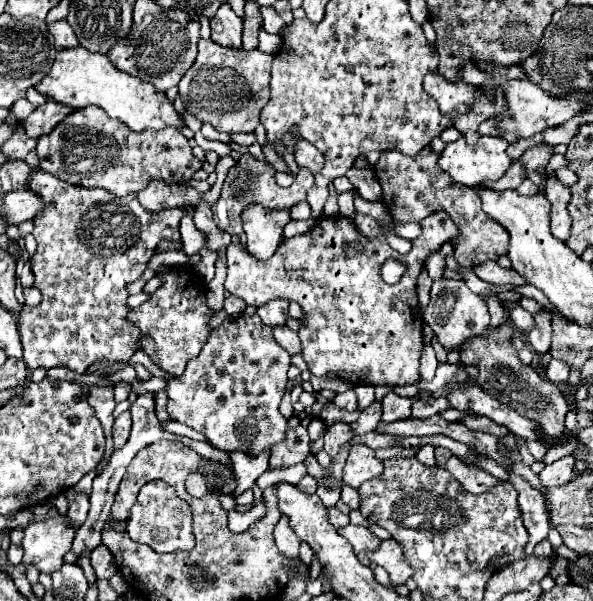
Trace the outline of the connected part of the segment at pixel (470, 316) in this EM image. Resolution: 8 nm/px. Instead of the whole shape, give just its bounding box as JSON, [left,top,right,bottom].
[424,278,490,350]

